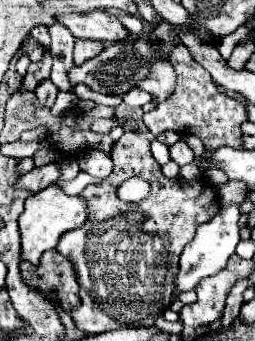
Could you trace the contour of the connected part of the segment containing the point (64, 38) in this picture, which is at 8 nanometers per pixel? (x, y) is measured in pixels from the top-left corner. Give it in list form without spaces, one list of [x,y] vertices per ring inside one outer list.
[[[54,24],[48,28],[50,36],[52,36],[52,44],[50,44],[50,54],[54,58],[54,66],[52,66],[52,74],[50,80],[56,84],[59,91],[69,92],[72,86],[69,82],[66,72],[68,68],[74,66],[72,62],[72,48],[74,48],[74,36],[70,34],[70,30],[64,24]]]

